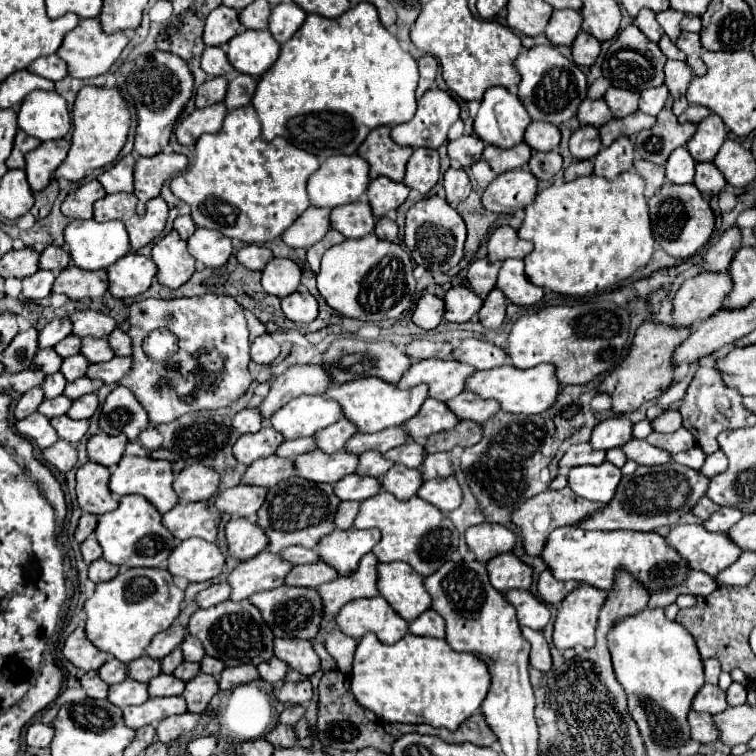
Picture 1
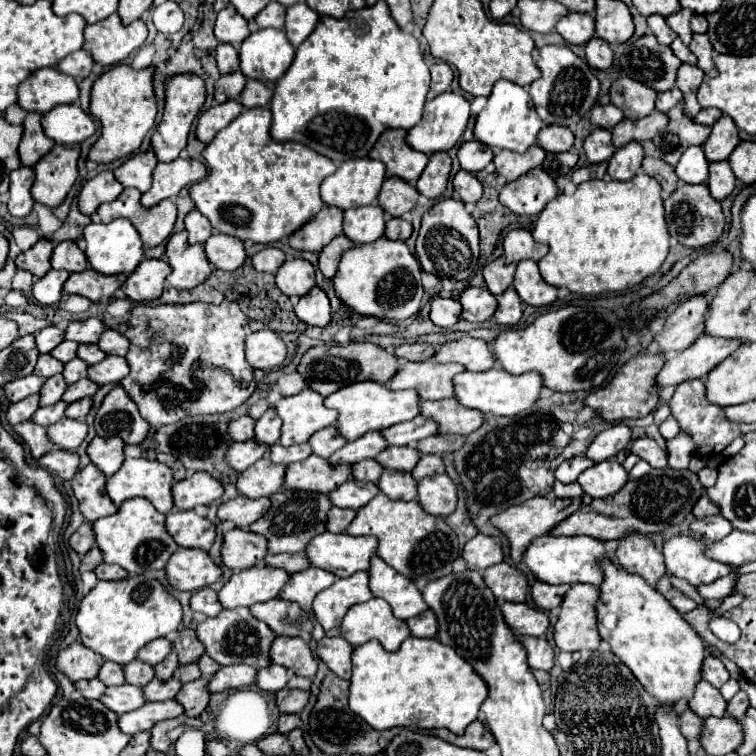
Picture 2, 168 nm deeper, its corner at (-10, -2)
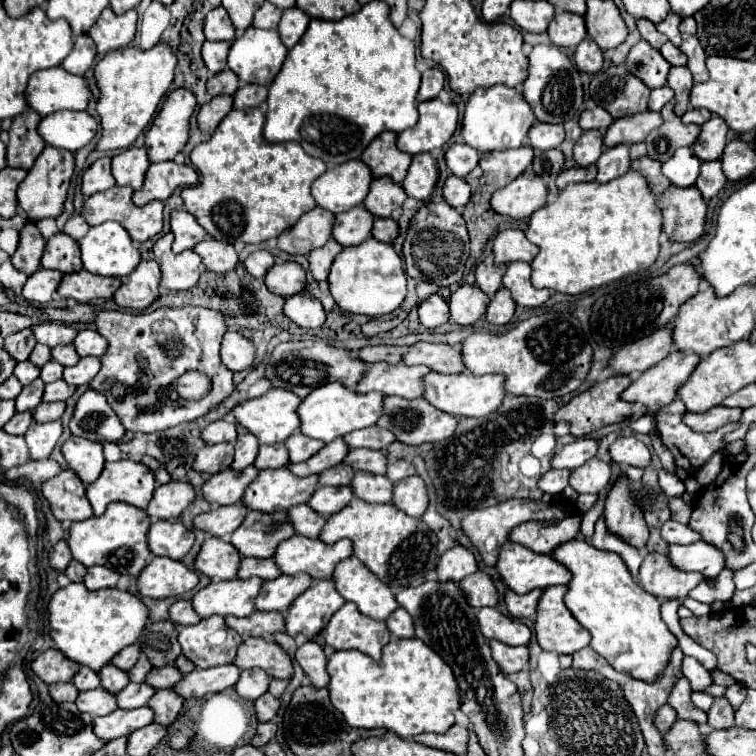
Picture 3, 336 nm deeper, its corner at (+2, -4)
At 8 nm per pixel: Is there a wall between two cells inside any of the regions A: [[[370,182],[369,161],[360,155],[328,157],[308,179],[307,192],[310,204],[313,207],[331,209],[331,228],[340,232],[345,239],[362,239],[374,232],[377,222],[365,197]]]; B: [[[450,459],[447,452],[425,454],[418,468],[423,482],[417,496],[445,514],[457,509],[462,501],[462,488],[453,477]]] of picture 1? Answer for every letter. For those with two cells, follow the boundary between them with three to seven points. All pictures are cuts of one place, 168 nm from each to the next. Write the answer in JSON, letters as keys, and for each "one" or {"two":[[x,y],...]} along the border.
{"A":{"two":[[364,197],[346,204],[340,204],[331,209]]},"B":{"two":[[452,476],[435,476],[423,480]]}}

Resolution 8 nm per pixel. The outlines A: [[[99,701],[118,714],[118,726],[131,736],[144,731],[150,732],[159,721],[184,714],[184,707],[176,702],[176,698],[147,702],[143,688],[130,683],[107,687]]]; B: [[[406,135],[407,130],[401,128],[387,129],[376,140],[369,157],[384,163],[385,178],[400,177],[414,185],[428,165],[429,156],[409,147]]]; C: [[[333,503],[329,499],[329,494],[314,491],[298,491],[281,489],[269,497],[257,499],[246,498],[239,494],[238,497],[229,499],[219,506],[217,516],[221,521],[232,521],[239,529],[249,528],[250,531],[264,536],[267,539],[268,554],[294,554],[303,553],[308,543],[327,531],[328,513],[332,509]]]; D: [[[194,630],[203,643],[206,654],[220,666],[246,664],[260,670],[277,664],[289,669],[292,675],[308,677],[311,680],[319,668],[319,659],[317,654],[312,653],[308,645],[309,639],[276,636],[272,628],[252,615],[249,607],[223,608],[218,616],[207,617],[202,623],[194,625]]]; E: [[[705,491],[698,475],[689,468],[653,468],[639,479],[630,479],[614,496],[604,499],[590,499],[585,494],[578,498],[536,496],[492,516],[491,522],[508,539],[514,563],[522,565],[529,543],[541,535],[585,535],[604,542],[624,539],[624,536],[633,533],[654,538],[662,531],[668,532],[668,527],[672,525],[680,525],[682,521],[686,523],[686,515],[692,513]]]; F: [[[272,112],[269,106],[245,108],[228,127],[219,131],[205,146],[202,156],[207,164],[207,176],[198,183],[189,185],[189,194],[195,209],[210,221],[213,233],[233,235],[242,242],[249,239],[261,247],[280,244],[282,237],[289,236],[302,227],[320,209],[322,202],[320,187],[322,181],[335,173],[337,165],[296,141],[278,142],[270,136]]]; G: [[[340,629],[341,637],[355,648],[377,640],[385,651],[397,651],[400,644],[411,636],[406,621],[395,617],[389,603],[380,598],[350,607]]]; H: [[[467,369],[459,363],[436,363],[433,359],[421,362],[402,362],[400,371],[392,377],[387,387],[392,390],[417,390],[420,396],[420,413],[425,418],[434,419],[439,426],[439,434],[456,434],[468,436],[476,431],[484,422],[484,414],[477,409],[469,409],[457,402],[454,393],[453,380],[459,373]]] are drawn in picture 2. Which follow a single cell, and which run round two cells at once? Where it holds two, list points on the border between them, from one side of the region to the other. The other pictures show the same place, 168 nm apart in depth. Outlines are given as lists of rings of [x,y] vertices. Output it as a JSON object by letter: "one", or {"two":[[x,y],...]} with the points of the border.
{"A":{"two":[[147,702],[132,710],[118,715]]},"B":"one","C":{"two":[[269,497],[270,505],[249,527]]},"D":{"two":[[277,636],[271,642],[271,646],[268,649],[268,658],[272,663]]},"E":{"two":[[590,499],[586,505],[556,524],[550,533]]},"F":"one","G":"one","H":{"two":[[454,397],[437,400],[421,400]]}}

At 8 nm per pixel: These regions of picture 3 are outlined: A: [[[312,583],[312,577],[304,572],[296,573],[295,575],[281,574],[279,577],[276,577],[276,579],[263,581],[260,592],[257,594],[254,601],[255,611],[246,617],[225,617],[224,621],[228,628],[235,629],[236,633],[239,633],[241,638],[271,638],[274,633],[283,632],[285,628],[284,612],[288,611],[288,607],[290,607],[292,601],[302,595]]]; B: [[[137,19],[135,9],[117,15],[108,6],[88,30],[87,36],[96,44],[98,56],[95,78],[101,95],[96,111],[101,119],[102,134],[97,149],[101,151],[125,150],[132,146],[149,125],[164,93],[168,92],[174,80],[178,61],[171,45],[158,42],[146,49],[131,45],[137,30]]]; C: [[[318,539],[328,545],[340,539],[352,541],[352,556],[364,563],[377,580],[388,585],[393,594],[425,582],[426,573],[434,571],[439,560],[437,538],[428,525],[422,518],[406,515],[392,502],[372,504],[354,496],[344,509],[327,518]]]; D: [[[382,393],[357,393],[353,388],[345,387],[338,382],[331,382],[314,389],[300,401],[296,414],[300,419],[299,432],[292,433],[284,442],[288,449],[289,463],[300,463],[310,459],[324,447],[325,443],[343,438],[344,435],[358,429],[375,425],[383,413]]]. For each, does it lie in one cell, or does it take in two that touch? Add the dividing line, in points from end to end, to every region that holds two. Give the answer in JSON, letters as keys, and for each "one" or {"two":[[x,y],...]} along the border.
{"A":{"two":[[255,610],[278,611],[283,614]]},"B":{"two":[[131,45],[116,48],[98,58]]},"C":"one","D":{"two":[[299,432],[316,438],[324,444]]}}

